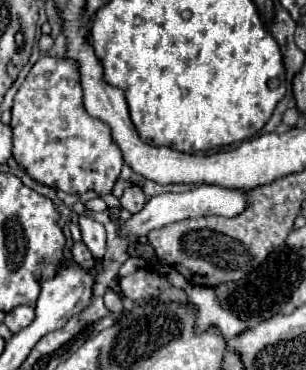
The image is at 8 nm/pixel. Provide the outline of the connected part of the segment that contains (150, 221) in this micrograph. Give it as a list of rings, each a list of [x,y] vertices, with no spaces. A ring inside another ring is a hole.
[[[203,184],[203,186],[197,186],[195,190],[181,192],[181,194],[159,194],[159,196],[153,196],[141,212],[133,214],[119,228],[119,236],[123,236],[123,238],[127,238],[127,236],[147,236],[155,228],[161,228],[165,224],[185,220],[185,218],[201,218],[201,216],[211,216],[211,214],[233,218],[233,216],[243,214],[249,208],[249,204],[251,202],[249,202],[249,192],[247,190],[223,188],[223,186],[213,186],[213,184]]]

